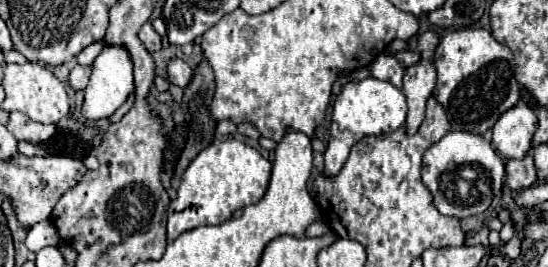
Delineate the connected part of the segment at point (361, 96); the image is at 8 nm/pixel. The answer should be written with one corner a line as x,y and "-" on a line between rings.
367,77
363,81
347,81
341,93
335,97
333,103
333,123
331,123
331,137
325,151
325,175
337,175
343,163
349,157
351,147
367,137
367,135
381,135
391,133
405,125
407,117
407,101
401,89
391,85
389,81
381,81
375,77

